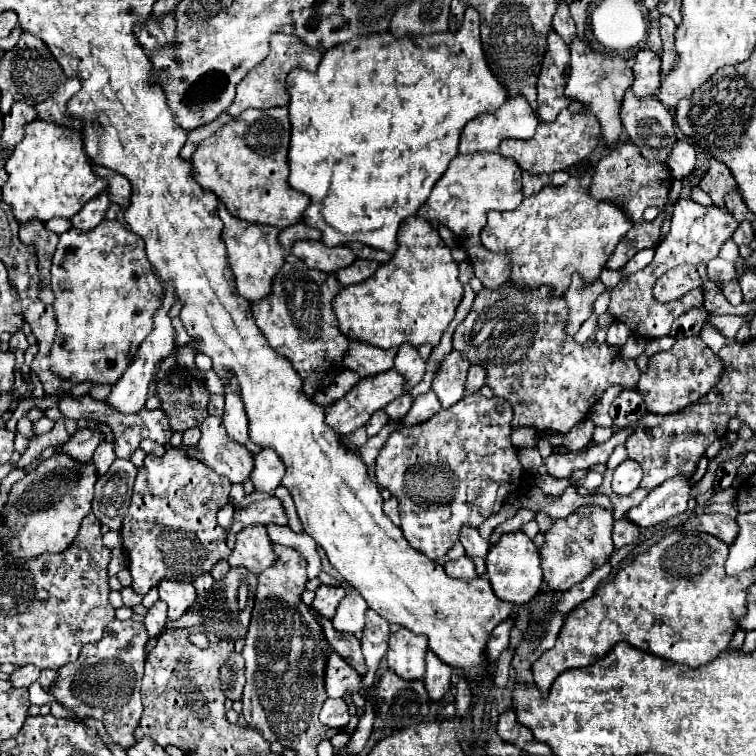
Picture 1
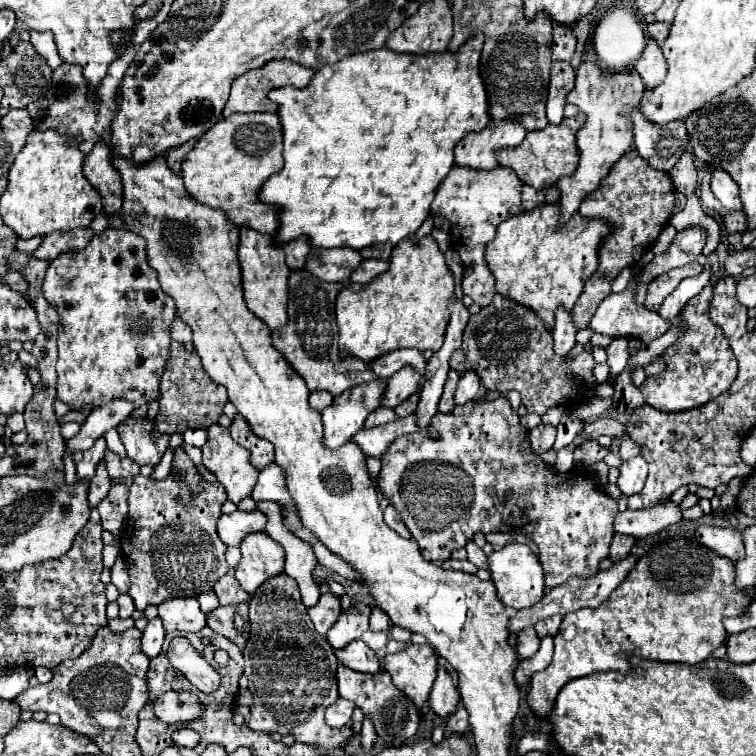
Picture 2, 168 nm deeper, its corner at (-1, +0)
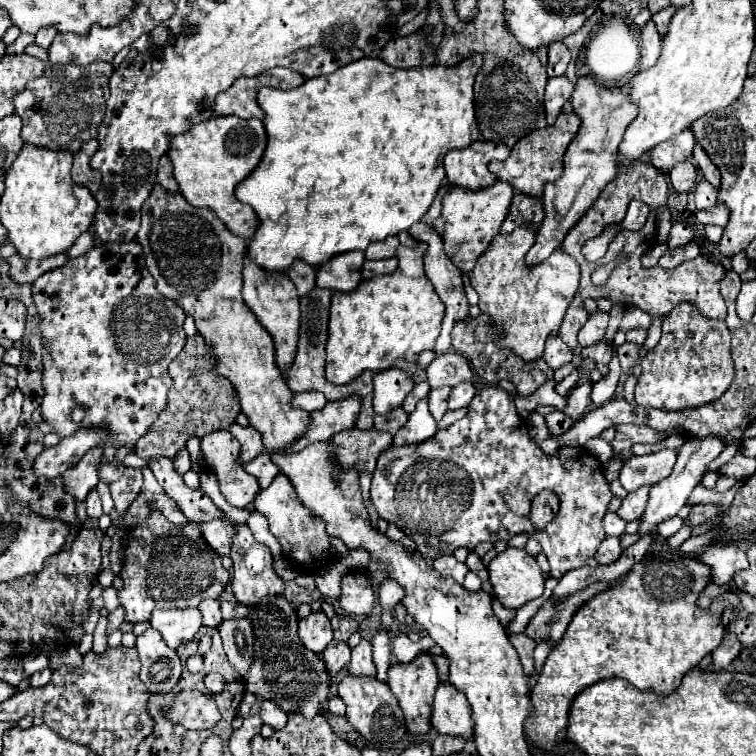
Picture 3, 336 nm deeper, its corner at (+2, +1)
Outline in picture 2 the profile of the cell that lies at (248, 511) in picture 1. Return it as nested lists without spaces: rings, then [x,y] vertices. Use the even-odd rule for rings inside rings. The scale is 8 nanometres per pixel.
[[[236,510],[232,514],[220,516],[216,524],[216,532],[226,546],[240,546],[246,534],[262,532],[264,526],[266,526],[266,516],[260,510],[254,510],[254,512]]]

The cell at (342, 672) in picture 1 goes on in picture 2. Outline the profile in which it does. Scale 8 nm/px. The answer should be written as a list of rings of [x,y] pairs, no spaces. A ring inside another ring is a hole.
[[[338,666],[338,692],[342,698],[354,702],[366,716],[372,718],[378,738],[388,744],[400,744],[412,738],[418,730],[420,710],[412,706],[410,698],[406,698],[390,680],[388,672],[378,674],[358,674],[354,670],[346,670],[346,666]]]

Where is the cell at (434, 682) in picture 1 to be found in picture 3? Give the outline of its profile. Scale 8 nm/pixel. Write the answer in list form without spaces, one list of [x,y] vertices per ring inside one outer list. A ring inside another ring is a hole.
[[[449,681],[439,683],[435,691],[433,701],[433,715],[431,725],[437,729],[437,733],[445,735],[461,735],[465,739],[471,739],[473,735],[473,721],[471,721],[471,709],[467,699],[459,689],[455,689]]]

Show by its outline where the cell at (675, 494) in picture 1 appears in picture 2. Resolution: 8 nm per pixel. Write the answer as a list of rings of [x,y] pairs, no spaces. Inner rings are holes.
[[[670,500],[650,508],[650,510],[624,510],[618,512],[614,520],[614,530],[632,538],[646,538],[656,534],[682,518],[682,510]]]

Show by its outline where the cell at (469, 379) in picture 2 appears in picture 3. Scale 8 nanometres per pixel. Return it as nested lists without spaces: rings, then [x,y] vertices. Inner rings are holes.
[[[463,381],[459,385],[453,387],[451,397],[449,397],[449,409],[459,409],[459,407],[467,407],[471,403],[471,397],[475,397],[477,389],[471,381]]]

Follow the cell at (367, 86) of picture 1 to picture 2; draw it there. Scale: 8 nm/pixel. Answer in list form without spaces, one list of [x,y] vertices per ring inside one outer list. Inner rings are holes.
[[[478,32],[470,42],[466,42],[466,46],[458,54],[444,52],[444,54],[436,54],[436,56],[434,54],[416,56],[416,54],[394,54],[388,48],[372,50],[372,52],[366,52],[366,54],[354,54],[350,58],[344,58],[342,62],[338,62],[334,66],[324,66],[322,70],[318,70],[314,74],[310,84],[302,90],[298,90],[294,86],[282,86],[282,88],[270,90],[268,98],[274,104],[278,104],[278,118],[280,118],[282,132],[284,132],[284,168],[280,172],[272,174],[262,184],[262,190],[258,192],[258,198],[264,204],[278,206],[278,210],[282,208],[278,212],[280,228],[274,234],[276,246],[284,246],[290,240],[306,236],[308,244],[314,246],[314,248],[350,246],[354,250],[360,250],[360,248],[380,244],[380,242],[398,244],[400,240],[412,236],[422,226],[422,222],[430,216],[430,204],[436,196],[436,190],[438,190],[440,182],[446,178],[446,174],[450,172],[450,168],[454,166],[452,150],[458,144],[458,140],[464,138],[470,132],[482,132],[490,122],[490,116],[486,112],[486,90],[484,90],[484,84],[482,84],[482,78],[480,78],[480,72],[478,72],[478,60],[480,60],[482,44],[484,44],[484,38]]]

